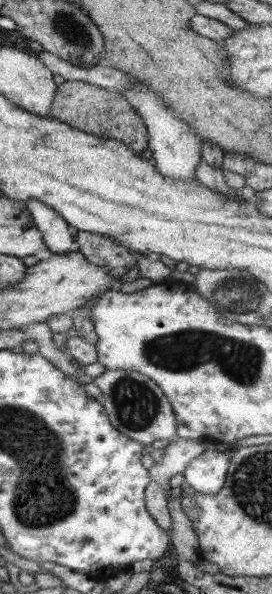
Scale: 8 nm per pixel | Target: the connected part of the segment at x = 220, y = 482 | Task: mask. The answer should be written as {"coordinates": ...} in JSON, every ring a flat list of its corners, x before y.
{"coordinates":[[208,448,188,464,183,475,192,490,213,494,225,484,228,468,229,456,223,451]]}

